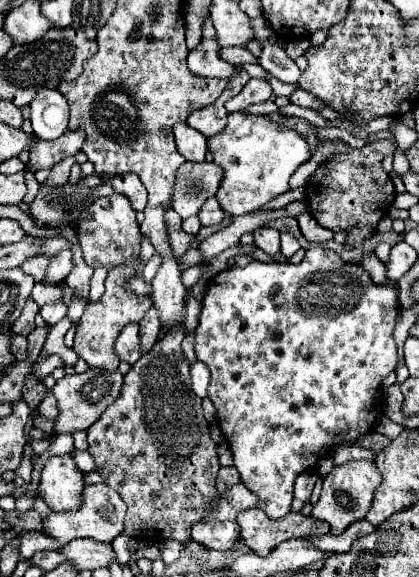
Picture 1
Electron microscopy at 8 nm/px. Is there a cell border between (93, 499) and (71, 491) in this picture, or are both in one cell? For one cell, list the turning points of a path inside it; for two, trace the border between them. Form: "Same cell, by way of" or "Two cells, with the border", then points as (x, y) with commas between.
Two cells, with the border (53, 511), (78, 511), (83, 500), (84, 492), (86, 491), (86, 485)

